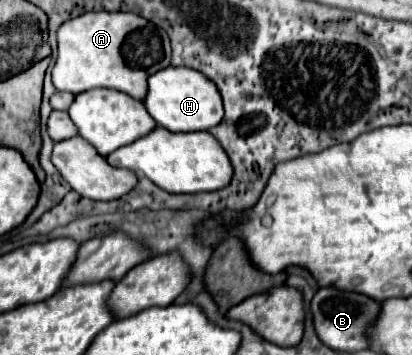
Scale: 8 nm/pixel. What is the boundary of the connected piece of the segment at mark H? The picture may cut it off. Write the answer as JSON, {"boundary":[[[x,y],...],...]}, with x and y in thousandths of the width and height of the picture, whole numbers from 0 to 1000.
{"boundary":[[[408,186],[359,220],[359,265],[350,276],[359,321],[379,338],[383,355],[398,355],[417,372],[476,372],[505,366],[534,349],[544,310],[529,248],[515,225],[466,192],[422,192]]]}

